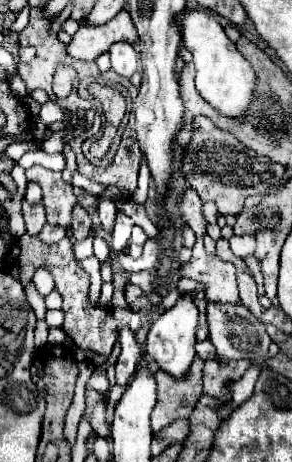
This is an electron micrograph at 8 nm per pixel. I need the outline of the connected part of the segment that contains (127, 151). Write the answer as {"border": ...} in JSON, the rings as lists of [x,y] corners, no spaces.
{"border":[[[131,126],[123,132],[119,152],[111,166],[95,168],[82,153],[79,152],[76,156],[77,170],[83,176],[87,176],[89,180],[99,182],[103,186],[117,184],[117,188],[121,190],[121,196],[125,196],[125,198],[133,196],[133,192],[137,188],[137,172],[139,172],[141,154],[139,154],[139,146],[135,146],[135,130]]]}

